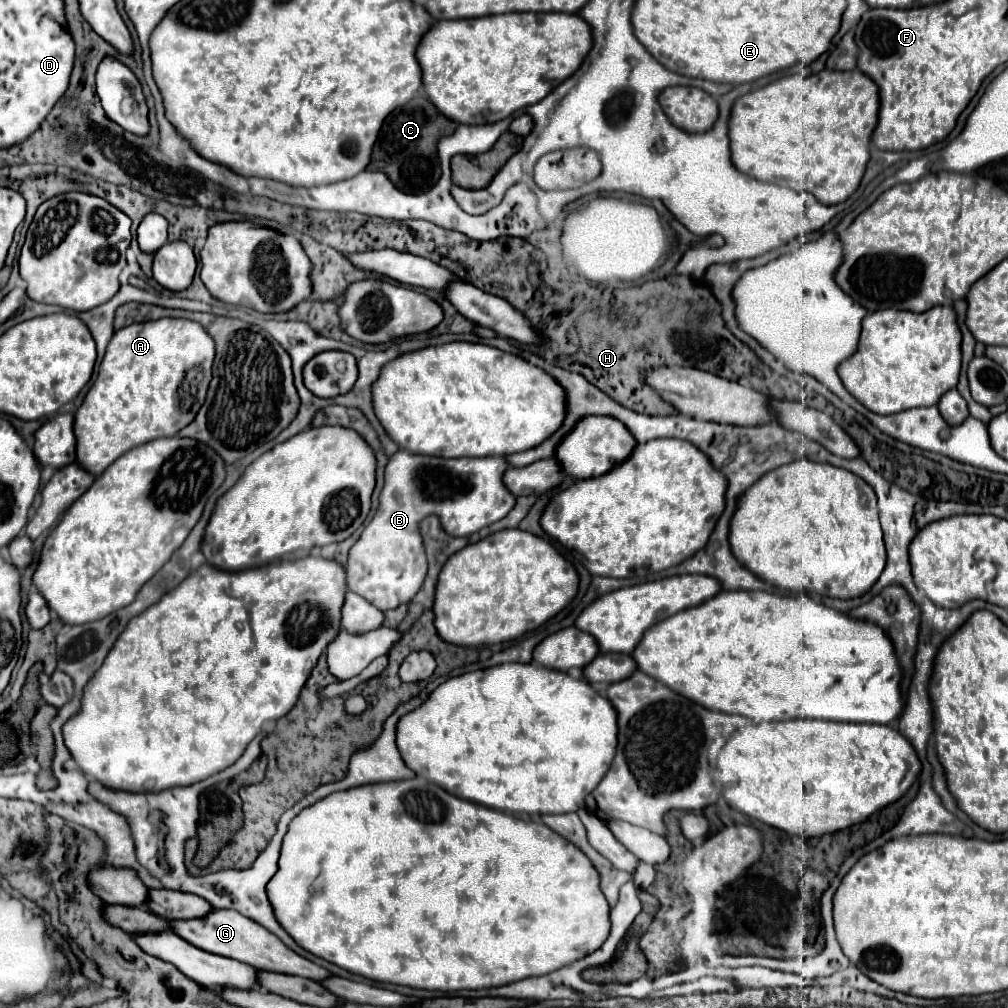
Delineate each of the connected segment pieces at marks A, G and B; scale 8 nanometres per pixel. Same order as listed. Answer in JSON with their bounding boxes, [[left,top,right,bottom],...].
[[74,319,214,475],[170,909,330,981],[346,451,514,611]]

